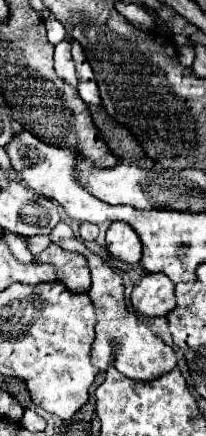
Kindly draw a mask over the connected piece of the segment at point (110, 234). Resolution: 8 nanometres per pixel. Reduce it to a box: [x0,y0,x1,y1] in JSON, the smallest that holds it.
[106,221,140,265]

